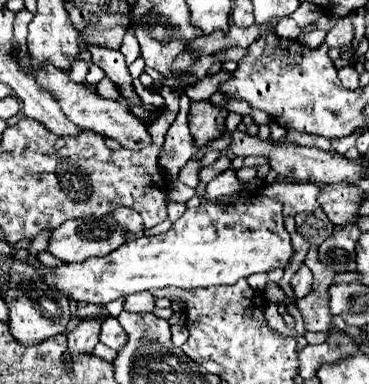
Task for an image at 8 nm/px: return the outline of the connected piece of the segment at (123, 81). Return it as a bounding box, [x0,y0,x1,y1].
[89,47,143,107]

